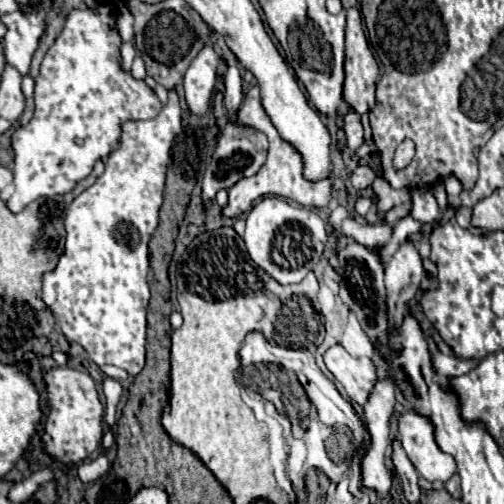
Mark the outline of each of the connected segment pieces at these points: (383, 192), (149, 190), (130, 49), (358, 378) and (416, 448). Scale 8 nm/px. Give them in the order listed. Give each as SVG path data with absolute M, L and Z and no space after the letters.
M377 177L373 183L373 191L377 195L379 211L389 211L391 207L409 201L409 189L393 189L383 177Z
M169 89L169 101L163 105L161 113L155 117L155 119L147 119L147 121L127 121L123 125L123 133L121 133L121 145L109 155L107 163L105 163L105 171L101 177L97 177L97 181L85 189L79 197L75 197L75 201L67 207L67 213L65 213L65 249L57 261L57 267L53 271L47 271L43 275L43 301L45 305L53 311L55 319L57 319L57 325L61 327L63 335L69 339L69 341L75 341L79 343L87 353L89 357L93 359L93 363L97 363L99 367L103 365L115 365L115 367L121 367L129 373L129 377L135 377L141 373L141 369L145 367L145 329L147 329L147 303L149 303L149 285L147 285L147 271L149 271L149 239L157 227L157 221L159 221L159 207L163 203L163 187L165 187L165 171L167 167L172 163L171 149L173 145L173 139L177 137L177 133L181 133L181 107L179 107L179 97L177 97L177 91L175 89Z
M123 43L123 47L121 47L121 57L123 57L121 67L123 69L131 69L131 63L133 63L133 57L135 55L137 55L137 51L135 51L133 43Z
M335 345L325 353L325 365L345 387L351 401L367 403L377 381L377 369L369 357L351 357L341 345Z
M403 413L399 419L399 435L407 457L421 477L427 481L445 483L456 473L455 460L437 447L433 427L425 417L417 413Z

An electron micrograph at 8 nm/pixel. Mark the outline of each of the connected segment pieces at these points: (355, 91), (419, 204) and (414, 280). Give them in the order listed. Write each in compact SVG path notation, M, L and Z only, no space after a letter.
M352 7L347 11L347 29L345 29L345 101L359 113L365 115L375 105L375 91L379 80L379 63L374 56L363 29L360 9Z
M419 189L413 191L413 209L411 209L413 219L421 221L421 223L433 223L439 215L439 205L435 201L435 197L431 195L429 189Z
M415 241L401 243L385 267L389 321L393 325L399 325L403 321L403 315L407 311L407 301L415 297L421 277L423 277L423 265Z

